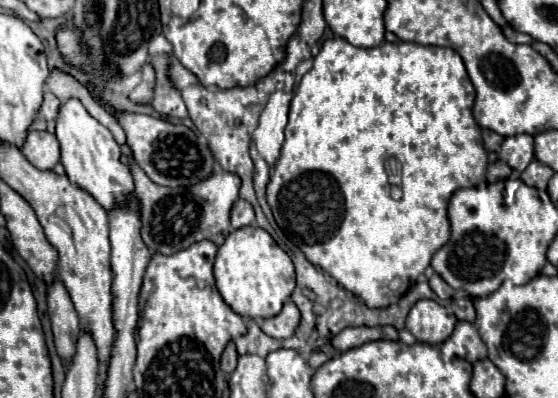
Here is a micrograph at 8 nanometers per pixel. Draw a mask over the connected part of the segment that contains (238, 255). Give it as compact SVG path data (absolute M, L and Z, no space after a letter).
M244 226L228 234L214 260L214 278L224 302L236 314L248 318L276 316L296 286L290 256L272 240L266 230L256 226Z

